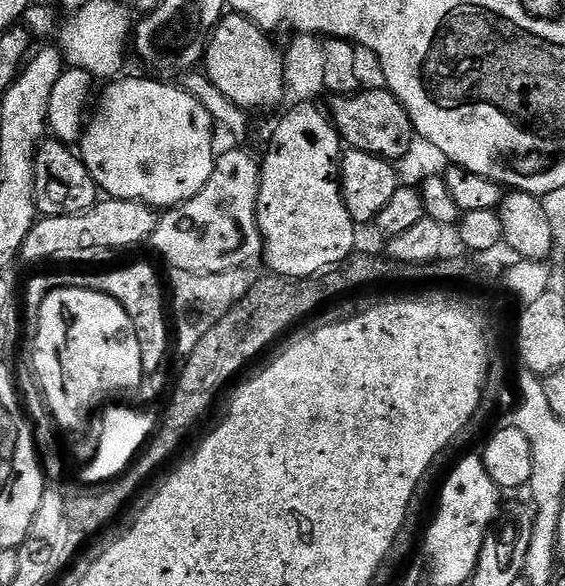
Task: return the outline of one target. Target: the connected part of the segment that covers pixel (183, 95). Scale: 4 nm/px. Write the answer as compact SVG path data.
M116 79L106 86L107 93L99 100L99 109L95 112L95 117L88 119L85 124L85 131L77 144L77 152L81 157L83 165L89 170L89 174L95 179L100 189L112 200L139 200L143 204L149 204L156 210L166 210L175 208L178 204L183 204L189 198L193 198L209 182L209 178L215 169L217 159L217 147L215 148L215 132L217 125L212 120L209 110L205 105L197 100L186 87L175 84L162 84L159 80L123 80Z

